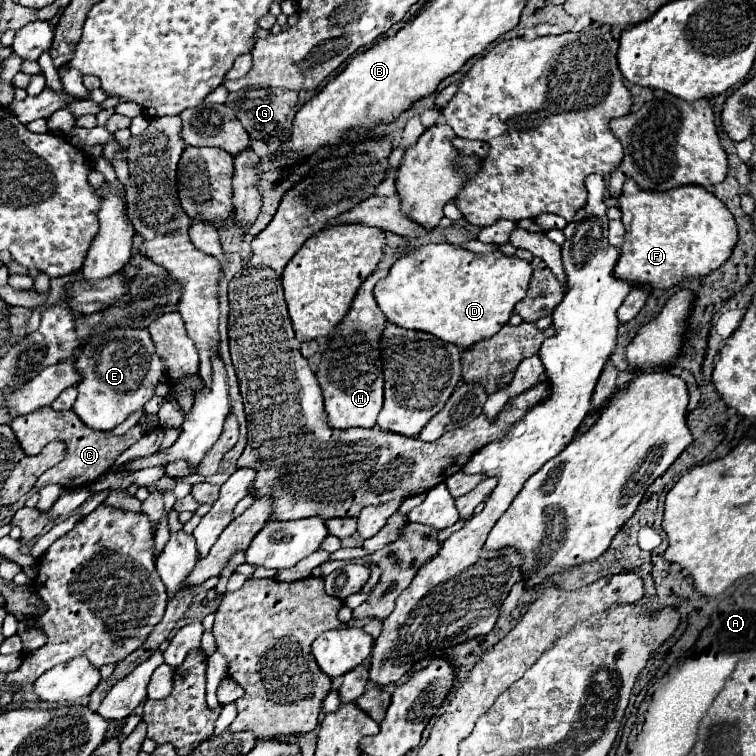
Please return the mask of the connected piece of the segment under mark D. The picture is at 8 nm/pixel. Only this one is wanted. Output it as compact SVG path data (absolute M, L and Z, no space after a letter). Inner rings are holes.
M421 244L401 254L401 258L391 266L389 274L375 284L375 300L381 312L389 322L401 328L413 328L429 332L445 342L455 346L473 346L477 340L491 338L501 330L503 324L509 322L513 308L519 300L525 298L527 286L531 280L531 268L527 260L517 256L507 256L503 252L475 254L465 248L457 248L453 244Z

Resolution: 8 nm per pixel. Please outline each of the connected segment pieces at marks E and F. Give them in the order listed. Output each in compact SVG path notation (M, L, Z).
M111 328L101 336L91 336L91 340L81 346L73 360L77 364L77 372L81 372L81 384L77 384L79 396L73 404L73 412L89 428L103 432L109 432L117 424L125 422L133 412L143 410L145 404L155 396L155 386L165 378L165 368L161 368L161 360L157 360L157 352L153 352L153 340L147 328Z
M625 180L623 192L619 196L619 208L623 212L621 220L627 232L619 262L615 266L615 276L633 284L651 284L653 288L665 290L679 284L687 276L705 276L717 270L729 258L729 252L737 242L737 226L731 212L725 208L725 204L721 204L721 200L717 200L717 196L697 184L685 184L673 190L655 192L639 188L635 180Z

